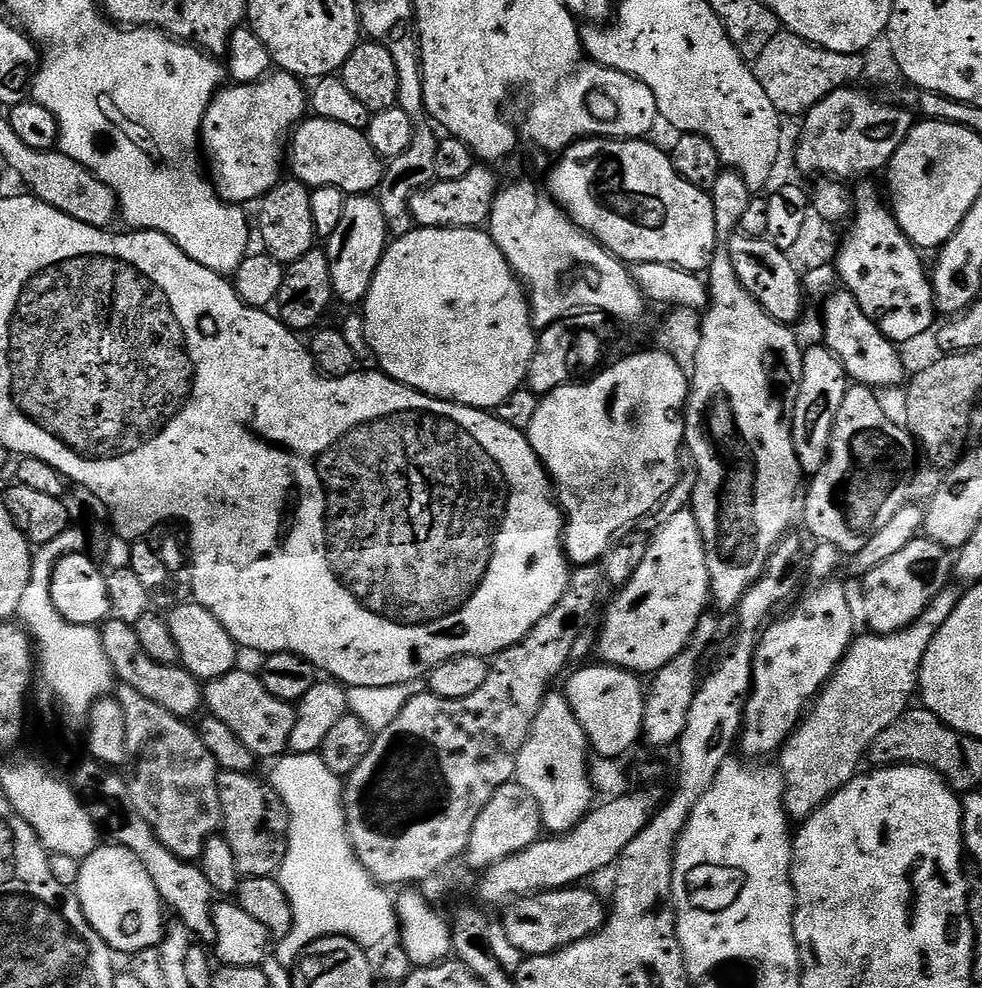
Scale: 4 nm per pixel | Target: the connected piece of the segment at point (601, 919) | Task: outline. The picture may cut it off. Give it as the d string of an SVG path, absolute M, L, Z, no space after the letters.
M584 886L563 890L541 890L530 896L513 899L503 909L504 936L525 957L545 956L559 952L566 944L573 944L599 932L606 919L606 904Z

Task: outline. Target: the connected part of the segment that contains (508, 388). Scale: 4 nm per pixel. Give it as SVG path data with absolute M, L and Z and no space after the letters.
M417 227L405 236L395 237L384 250L380 259L378 270L372 279L372 285L367 296L362 301L362 315L364 326L364 340L370 349L371 355L376 355L379 371L390 379L413 388L427 396L436 396L439 400L452 400L456 404L465 404L471 408L495 410L510 394L514 394L527 381L528 367L533 354L538 347L538 336L532 326L532 318L528 306L528 297L512 267L498 246L488 235L487 231L480 228L421 228Z

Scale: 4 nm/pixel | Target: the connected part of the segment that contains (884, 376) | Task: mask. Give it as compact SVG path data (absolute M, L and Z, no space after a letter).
M837 290L823 301L824 308L824 340L823 343L834 355L842 362L842 366L846 370L849 381L855 382L857 385L871 388L873 390L881 390L880 388L892 388L895 384L903 385L906 380L906 372L904 376L904 360L900 357L901 349L892 341L887 340L882 334L882 330L878 330L878 326L870 318L866 318L866 314L862 314L862 306L858 306L858 302L846 290Z

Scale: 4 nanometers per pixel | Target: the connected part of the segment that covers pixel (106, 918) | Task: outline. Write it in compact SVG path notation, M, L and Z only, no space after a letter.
M111 842L105 843L105 845L105 848L104 845L95 848L81 863L78 882L74 889L77 898L80 899L80 908L90 922L90 926L106 941L113 953L131 954L147 948L155 948L163 940L166 927L166 919L164 920L166 909L158 890L150 879L150 874L146 874L146 866L142 866L142 862L138 862L138 858L133 852Z

